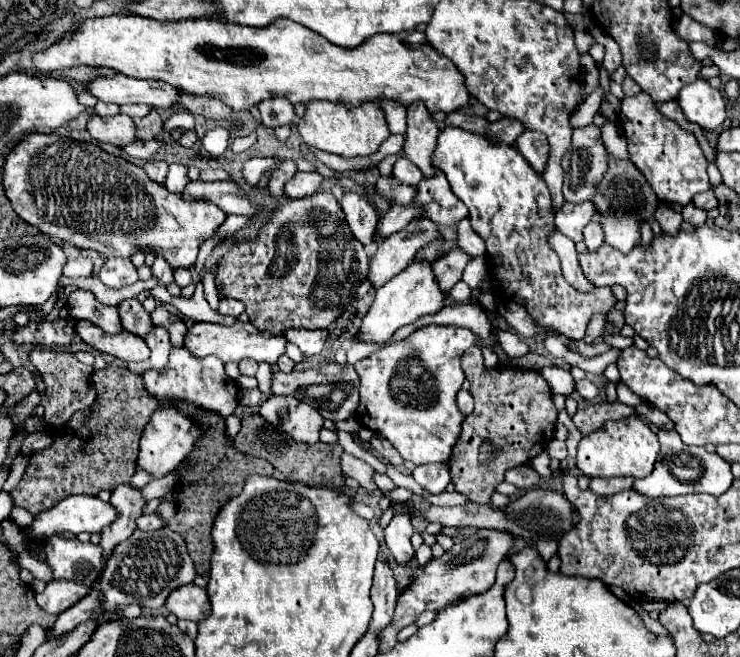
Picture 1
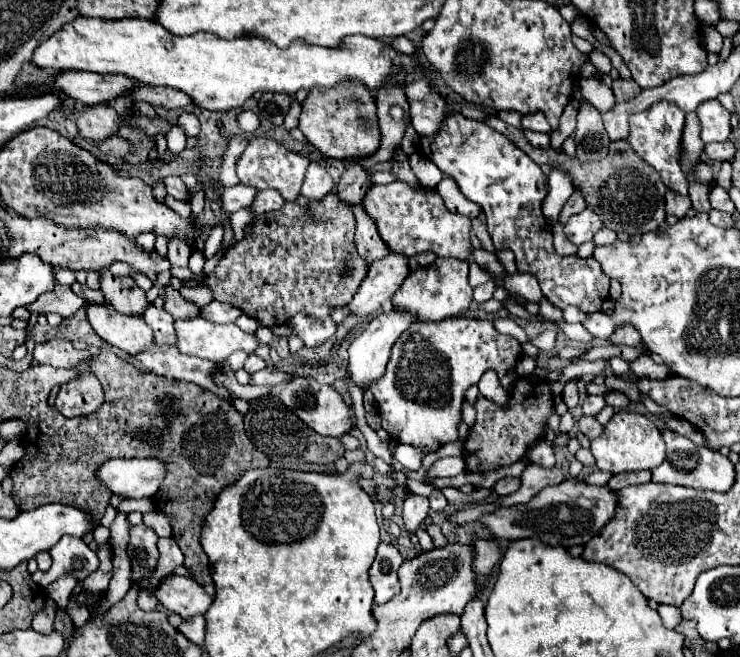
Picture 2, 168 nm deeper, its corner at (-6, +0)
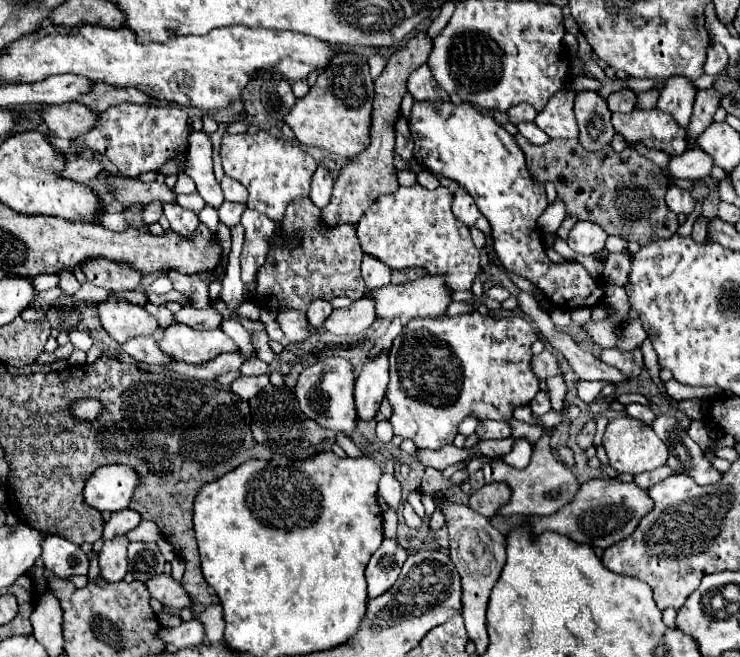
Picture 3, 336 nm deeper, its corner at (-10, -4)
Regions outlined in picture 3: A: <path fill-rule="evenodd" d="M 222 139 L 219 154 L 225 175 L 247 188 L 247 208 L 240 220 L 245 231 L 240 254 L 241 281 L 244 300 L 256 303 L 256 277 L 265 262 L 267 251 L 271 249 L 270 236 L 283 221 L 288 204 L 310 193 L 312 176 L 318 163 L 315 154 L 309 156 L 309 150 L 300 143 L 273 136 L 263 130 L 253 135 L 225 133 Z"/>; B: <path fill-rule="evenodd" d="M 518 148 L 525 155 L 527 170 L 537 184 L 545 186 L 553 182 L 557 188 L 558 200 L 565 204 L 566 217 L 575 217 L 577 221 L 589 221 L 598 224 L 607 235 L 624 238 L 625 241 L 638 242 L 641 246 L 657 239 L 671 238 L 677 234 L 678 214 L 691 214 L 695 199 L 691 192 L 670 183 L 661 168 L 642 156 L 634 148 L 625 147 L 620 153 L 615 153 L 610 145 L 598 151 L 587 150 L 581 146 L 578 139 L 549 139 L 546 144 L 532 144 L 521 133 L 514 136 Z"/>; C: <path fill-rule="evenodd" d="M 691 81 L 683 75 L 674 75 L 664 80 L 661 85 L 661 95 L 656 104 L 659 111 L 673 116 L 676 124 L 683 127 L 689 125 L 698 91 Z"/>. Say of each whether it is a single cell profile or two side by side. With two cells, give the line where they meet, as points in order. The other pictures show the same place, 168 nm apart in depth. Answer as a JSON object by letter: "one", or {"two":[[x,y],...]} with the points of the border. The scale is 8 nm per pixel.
{"A":{"two":[[247,208],[266,215],[278,224]]},"B":{"two":[[670,183],[665,192],[664,201],[677,215]]},"C":"one"}

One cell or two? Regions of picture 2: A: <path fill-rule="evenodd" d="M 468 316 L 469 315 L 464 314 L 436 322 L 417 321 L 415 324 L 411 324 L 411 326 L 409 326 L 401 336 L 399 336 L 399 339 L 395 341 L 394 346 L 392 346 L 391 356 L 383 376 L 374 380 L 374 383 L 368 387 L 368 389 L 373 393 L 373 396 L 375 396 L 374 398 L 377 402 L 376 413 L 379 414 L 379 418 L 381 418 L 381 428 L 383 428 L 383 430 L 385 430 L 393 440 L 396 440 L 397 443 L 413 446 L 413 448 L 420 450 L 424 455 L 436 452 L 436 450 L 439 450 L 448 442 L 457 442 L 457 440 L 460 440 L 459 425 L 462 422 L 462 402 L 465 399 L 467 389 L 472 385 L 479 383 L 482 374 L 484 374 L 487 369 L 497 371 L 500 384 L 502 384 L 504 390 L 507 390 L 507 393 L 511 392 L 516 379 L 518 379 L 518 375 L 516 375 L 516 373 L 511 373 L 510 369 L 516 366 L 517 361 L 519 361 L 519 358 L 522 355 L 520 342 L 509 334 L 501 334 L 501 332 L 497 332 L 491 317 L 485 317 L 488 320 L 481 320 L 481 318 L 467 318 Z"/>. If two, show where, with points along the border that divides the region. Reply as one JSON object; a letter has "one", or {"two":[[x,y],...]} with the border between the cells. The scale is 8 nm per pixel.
{"A":"one"}

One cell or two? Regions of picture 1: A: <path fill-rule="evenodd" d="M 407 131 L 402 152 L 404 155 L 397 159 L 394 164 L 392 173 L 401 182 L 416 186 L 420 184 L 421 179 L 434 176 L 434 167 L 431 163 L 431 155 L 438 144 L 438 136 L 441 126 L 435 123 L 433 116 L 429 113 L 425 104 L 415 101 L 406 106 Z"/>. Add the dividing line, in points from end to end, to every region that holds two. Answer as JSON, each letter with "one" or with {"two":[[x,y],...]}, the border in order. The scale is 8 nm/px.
{"A":{"two":[[404,154],[418,167],[425,177]]}}

